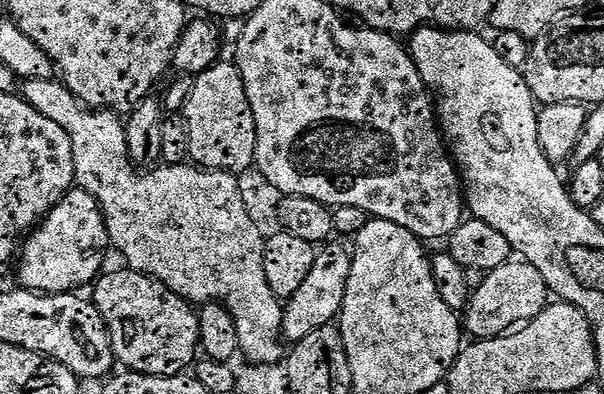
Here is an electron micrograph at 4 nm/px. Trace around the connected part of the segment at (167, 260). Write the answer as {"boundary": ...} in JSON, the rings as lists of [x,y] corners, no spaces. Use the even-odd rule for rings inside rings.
{"boundary":[[[56,78],[24,80],[23,97],[35,110],[43,113],[43,117],[54,119],[71,137],[76,186],[97,199],[112,250],[117,250],[129,262],[126,263],[128,270],[150,275],[189,300],[190,304],[224,303],[237,326],[240,354],[251,363],[280,364],[287,355],[282,334],[283,303],[267,281],[266,239],[260,235],[260,226],[251,219],[251,213],[244,205],[238,176],[232,171],[207,171],[188,162],[173,163],[170,167],[157,165],[142,173],[129,158],[125,123],[120,114],[88,107]]]}

